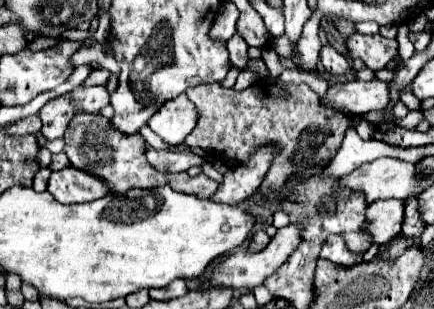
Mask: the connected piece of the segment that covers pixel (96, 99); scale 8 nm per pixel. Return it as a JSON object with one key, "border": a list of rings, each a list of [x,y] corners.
{"border":[[[78,85],[70,93],[60,95],[50,99],[40,111],[42,119],[41,133],[48,141],[58,139],[64,135],[68,129],[68,123],[72,117],[80,111],[86,113],[98,113],[104,105],[110,103],[110,95],[106,87],[88,87],[88,85]]]}

